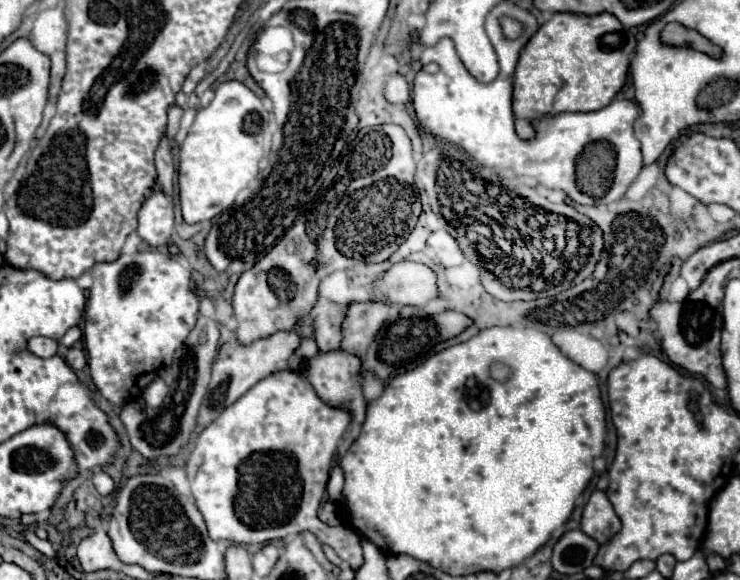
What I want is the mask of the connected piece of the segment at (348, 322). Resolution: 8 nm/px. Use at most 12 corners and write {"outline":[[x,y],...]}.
{"outline":[[354,301],[340,349],[364,357],[392,303]]}

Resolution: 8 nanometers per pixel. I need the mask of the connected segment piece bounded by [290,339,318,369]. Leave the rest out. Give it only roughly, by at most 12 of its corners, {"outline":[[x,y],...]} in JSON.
{"outline":[[304,339],[290,357],[290,369],[298,369],[302,361],[318,353],[313,339]]}

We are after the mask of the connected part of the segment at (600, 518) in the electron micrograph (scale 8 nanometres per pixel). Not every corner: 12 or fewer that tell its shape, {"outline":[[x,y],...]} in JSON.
{"outline":[[594,491],[580,529],[600,545],[620,531],[604,491]]}

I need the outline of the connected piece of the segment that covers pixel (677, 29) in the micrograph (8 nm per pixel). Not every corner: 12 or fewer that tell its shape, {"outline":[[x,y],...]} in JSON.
{"outline":[[678,23],[664,27],[668,45],[690,43],[698,51],[720,55],[720,49],[696,31]]}

